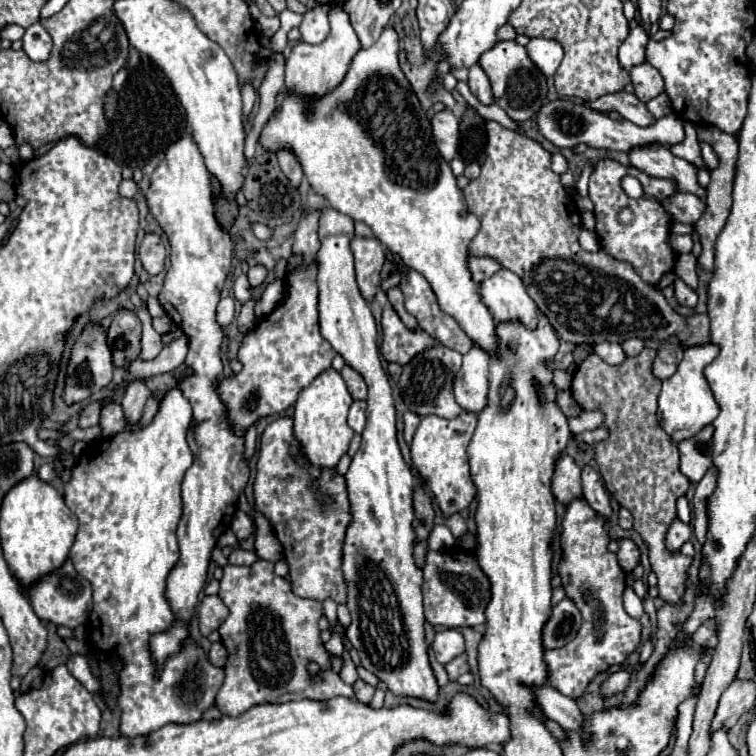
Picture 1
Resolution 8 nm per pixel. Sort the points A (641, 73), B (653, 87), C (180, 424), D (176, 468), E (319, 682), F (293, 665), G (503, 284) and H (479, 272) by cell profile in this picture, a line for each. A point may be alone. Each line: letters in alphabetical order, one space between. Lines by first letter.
A B
C D
E F
G
H

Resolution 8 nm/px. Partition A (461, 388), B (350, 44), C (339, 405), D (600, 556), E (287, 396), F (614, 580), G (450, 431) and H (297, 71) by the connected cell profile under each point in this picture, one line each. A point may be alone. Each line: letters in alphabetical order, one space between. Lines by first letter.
A
B H
C
D F
E
G

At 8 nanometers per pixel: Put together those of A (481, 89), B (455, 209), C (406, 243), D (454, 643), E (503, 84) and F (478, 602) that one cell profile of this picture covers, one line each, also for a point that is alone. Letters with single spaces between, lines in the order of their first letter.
A
B C
D
E
F

